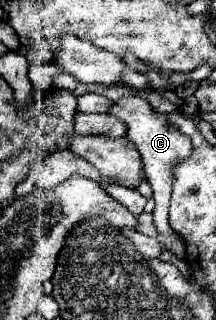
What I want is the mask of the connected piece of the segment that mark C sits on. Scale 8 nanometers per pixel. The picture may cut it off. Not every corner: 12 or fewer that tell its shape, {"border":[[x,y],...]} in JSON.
{"border":[[139,96],[109,106],[137,146],[153,188],[153,222],[167,224],[173,164],[191,140]]}

